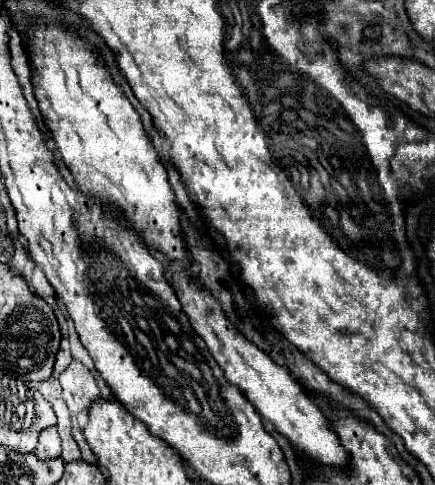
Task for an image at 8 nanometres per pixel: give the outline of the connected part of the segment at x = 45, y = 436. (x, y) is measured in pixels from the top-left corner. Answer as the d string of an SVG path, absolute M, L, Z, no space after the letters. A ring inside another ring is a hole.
M54 426L46 428L40 434L40 442L38 442L38 448L36 448L34 454L40 460L48 460L48 458L58 458L60 456L60 434L58 434L58 430Z

